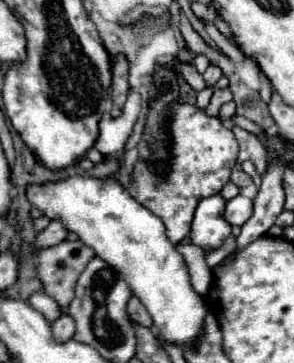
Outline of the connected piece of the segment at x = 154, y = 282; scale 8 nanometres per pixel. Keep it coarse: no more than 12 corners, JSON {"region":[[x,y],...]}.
{"region":[[117,178],[27,184],[27,200],[113,266],[165,342],[207,304],[165,224]]}

